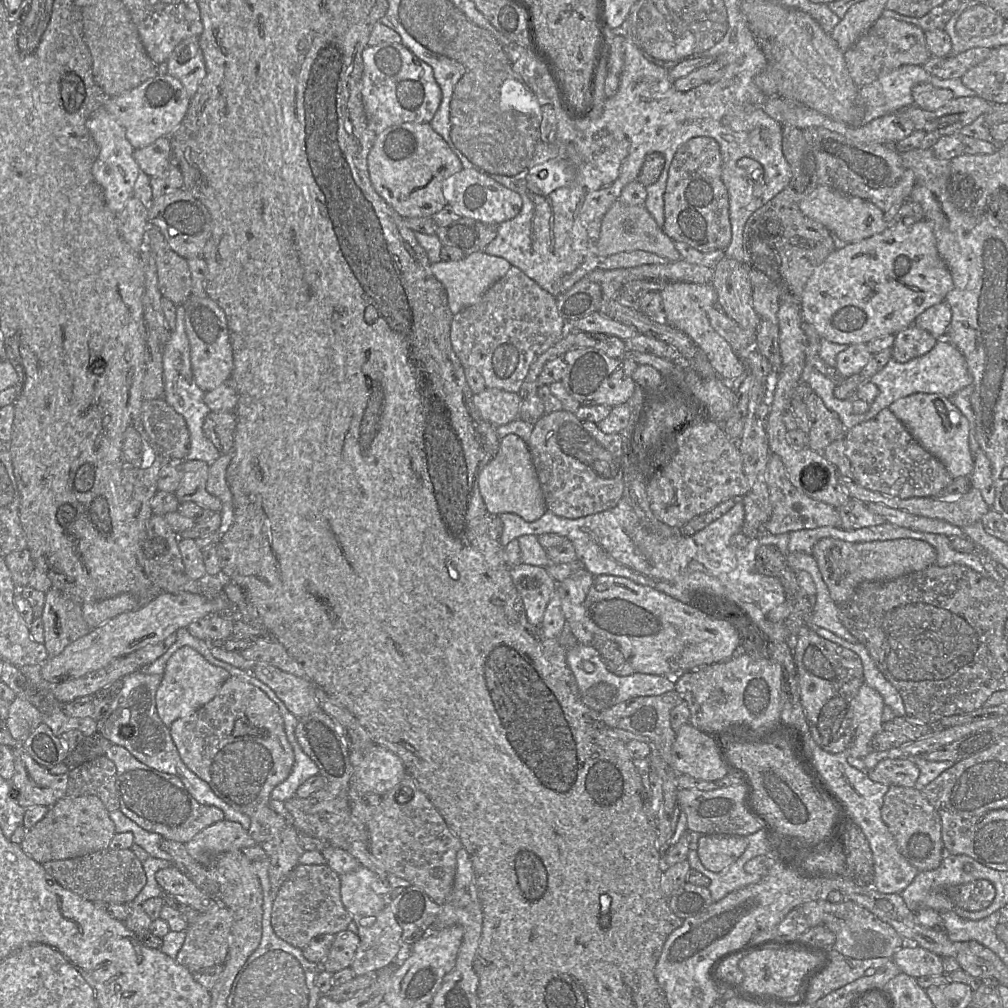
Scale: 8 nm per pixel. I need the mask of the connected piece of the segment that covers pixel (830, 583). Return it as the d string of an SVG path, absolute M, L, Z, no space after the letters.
M827 537L815 544L812 556L837 605L847 602L858 585L864 581L890 581L911 572L921 571L935 564L937 560L936 549L931 544L911 538L846 542Z

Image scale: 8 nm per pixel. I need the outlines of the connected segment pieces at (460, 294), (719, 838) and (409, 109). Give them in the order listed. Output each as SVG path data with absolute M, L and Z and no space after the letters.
M475 252L458 261L441 260L438 263L431 264L433 274L446 290L448 307L453 315L478 303L486 291L504 277L511 267L512 265L506 259L488 255L485 252Z
M705 834L698 841L698 856L703 866L719 873L733 864L746 850L747 838L725 834Z
M402 43L366 46L362 52L363 105L370 128L379 134L403 123L430 123L438 111L442 91L430 65L417 58Z

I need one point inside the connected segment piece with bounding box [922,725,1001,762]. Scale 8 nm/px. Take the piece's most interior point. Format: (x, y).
(978, 740)

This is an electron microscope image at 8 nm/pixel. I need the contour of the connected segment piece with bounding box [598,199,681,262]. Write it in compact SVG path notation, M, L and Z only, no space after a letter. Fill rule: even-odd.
M619 199L612 205L602 220L598 255L600 258L608 258L618 253L637 250L657 254L667 258L670 262L681 259L680 253L674 246L674 241L656 223L645 204L631 206Z

